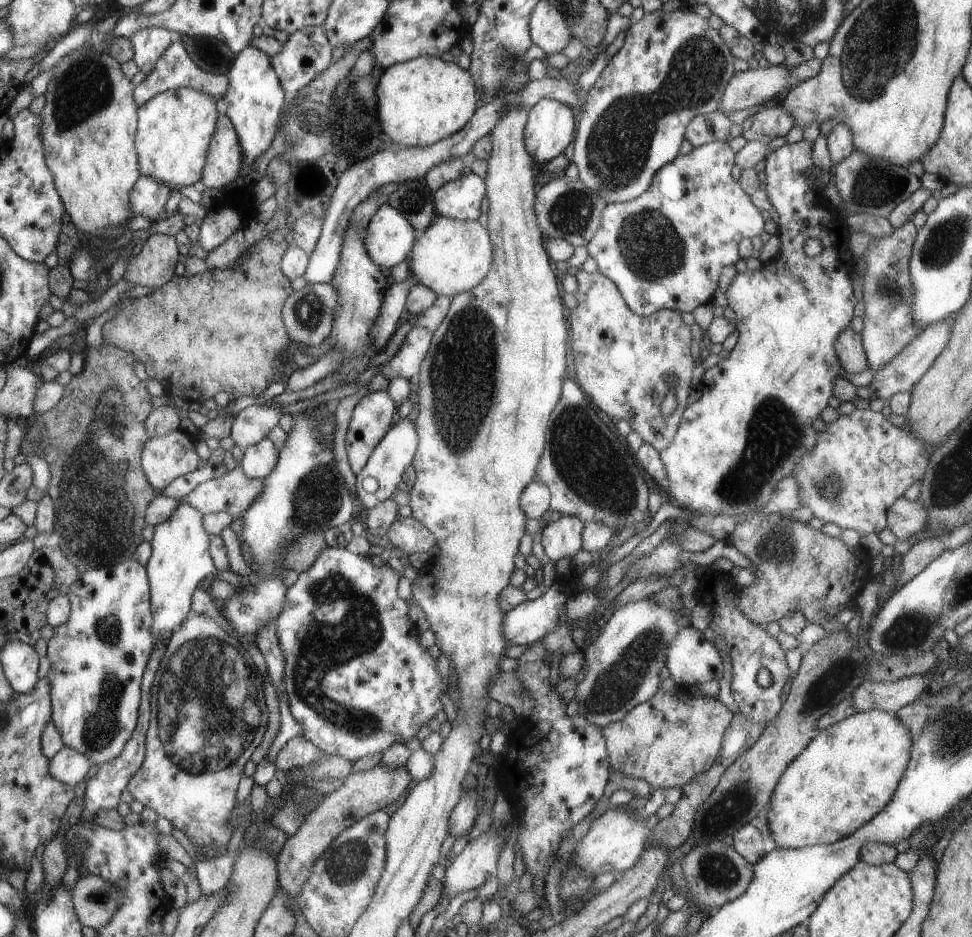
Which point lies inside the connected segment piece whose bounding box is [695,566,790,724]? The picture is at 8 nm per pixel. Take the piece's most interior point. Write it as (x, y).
(752, 648)

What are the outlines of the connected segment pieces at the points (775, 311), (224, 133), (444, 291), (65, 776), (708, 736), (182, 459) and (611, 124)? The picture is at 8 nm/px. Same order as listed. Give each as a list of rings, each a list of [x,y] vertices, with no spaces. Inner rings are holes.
[[[802,139],[796,143],[786,143],[765,157],[765,183],[768,198],[771,202],[771,213],[778,218],[778,235],[780,242],[782,242],[780,255],[764,264],[760,270],[751,271],[746,269],[745,272],[738,272],[731,286],[728,285],[724,289],[728,306],[736,315],[734,322],[739,332],[738,341],[727,358],[721,359],[714,367],[705,370],[701,379],[702,395],[697,402],[688,406],[686,412],[683,412],[683,422],[679,424],[679,430],[676,431],[675,438],[670,446],[659,452],[668,474],[668,497],[675,505],[682,509],[688,508],[698,515],[734,516],[738,518],[738,516],[744,516],[745,514],[747,516],[754,515],[754,512],[766,506],[770,502],[772,492],[776,490],[776,484],[780,484],[780,480],[784,480],[784,478],[792,476],[796,464],[800,464],[800,458],[806,452],[812,452],[812,448],[816,448],[818,431],[812,428],[812,424],[820,418],[818,414],[821,414],[822,410],[826,408],[830,396],[834,396],[832,380],[837,378],[838,372],[842,370],[840,360],[838,360],[836,350],[834,350],[836,338],[840,336],[840,332],[844,332],[850,326],[850,322],[854,318],[856,296],[854,296],[854,286],[852,286],[852,280],[850,280],[850,272],[852,272],[852,266],[854,266],[854,256],[850,251],[851,232],[847,221],[841,214],[838,214],[839,209],[835,208],[824,195],[826,186],[830,182],[834,182],[834,179],[829,172],[824,172],[824,170],[820,170],[818,166],[814,165],[812,148],[814,148],[813,142]],[[808,238],[816,238],[821,241],[822,252],[819,255],[809,257],[804,252],[804,242]]]
[[[224,109],[216,122],[215,136],[208,148],[207,164],[204,164],[203,182],[206,189],[223,189],[236,181],[244,160],[239,133]]]
[[[437,216],[433,223],[418,234],[408,258],[408,266],[414,271],[418,282],[429,288],[434,294],[454,297],[461,292],[476,288],[488,275],[495,256],[495,247],[488,229],[479,221],[456,220]]]
[[[66,745],[62,752],[52,758],[52,776],[56,776],[64,784],[78,786],[89,779],[96,764],[86,754]]]
[[[676,686],[672,692],[664,692],[660,687],[650,700],[637,704],[622,720],[604,727],[608,752],[611,753],[612,772],[646,780],[652,790],[683,787],[691,778],[707,771],[716,762],[720,748],[723,748],[724,735],[733,718],[732,711],[721,701],[712,697],[696,698],[688,686]]]
[[[179,428],[174,432],[147,440],[143,467],[152,488],[162,491],[179,476],[198,468],[201,458]]]
[[[662,9],[654,12],[644,13],[641,20],[632,23],[624,36],[624,44],[614,55],[610,63],[604,68],[600,76],[594,82],[594,86],[587,93],[587,101],[582,116],[578,118],[578,127],[576,128],[574,153],[572,161],[579,170],[579,177],[590,192],[598,192],[598,196],[604,200],[604,204],[615,204],[634,200],[641,194],[644,194],[651,186],[655,174],[660,168],[671,163],[680,154],[680,145],[684,142],[684,132],[692,119],[702,114],[708,114],[718,111],[720,104],[723,103],[723,96],[726,94],[728,83],[735,76],[735,55],[728,46],[727,41],[720,36],[719,31],[710,27],[707,19],[693,12],[684,12],[677,9],[673,12],[664,12]]]

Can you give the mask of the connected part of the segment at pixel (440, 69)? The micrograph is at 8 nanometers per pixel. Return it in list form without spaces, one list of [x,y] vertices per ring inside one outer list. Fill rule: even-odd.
[[[428,55],[386,68],[377,81],[376,98],[382,132],[410,148],[432,146],[456,134],[479,108],[475,77],[458,63]]]

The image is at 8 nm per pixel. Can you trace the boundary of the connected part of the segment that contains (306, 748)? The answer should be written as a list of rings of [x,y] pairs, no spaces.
[[[302,737],[290,739],[282,749],[273,755],[272,761],[278,770],[291,770],[298,766],[314,764],[314,760],[320,760],[322,756],[327,756],[316,744]]]

